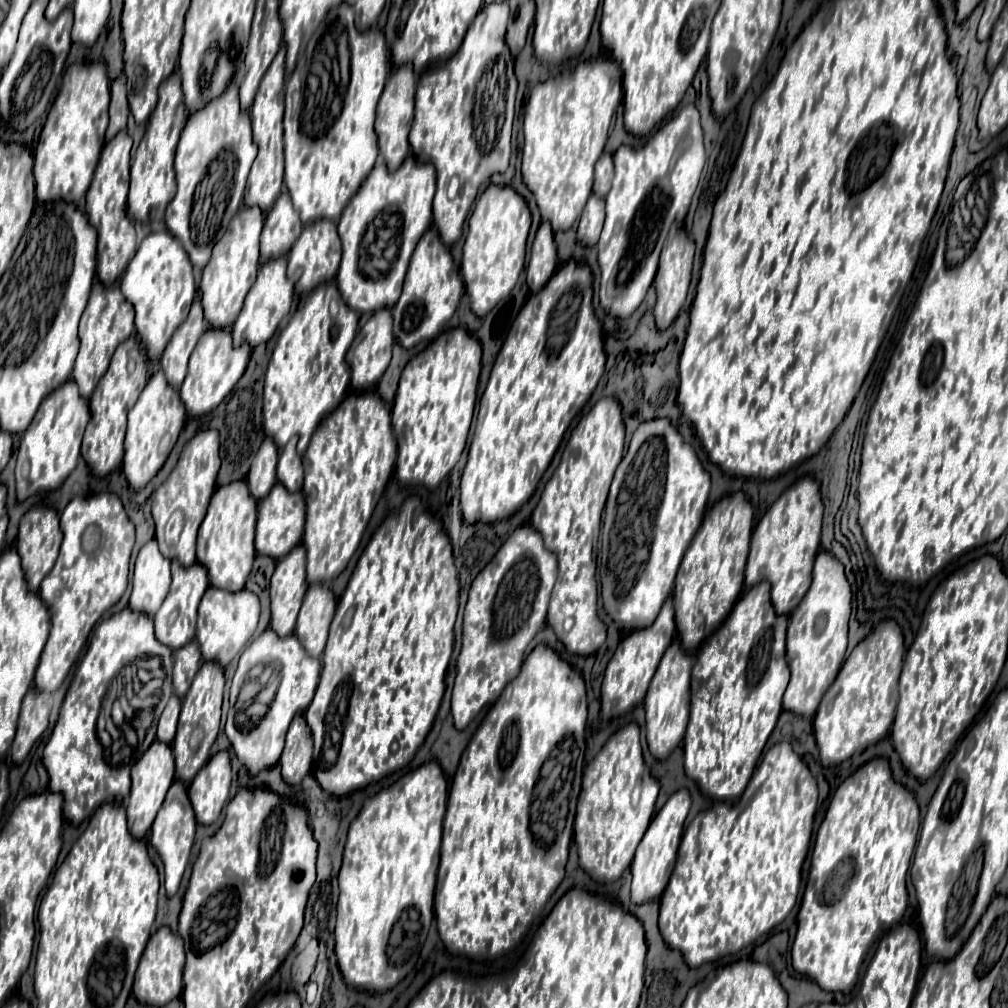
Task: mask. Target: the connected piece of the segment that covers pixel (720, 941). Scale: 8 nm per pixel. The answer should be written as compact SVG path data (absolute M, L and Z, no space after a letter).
M777 742L765 752L745 792L731 808L723 812L699 812L691 820L681 838L677 864L661 894L659 908L659 930L663 940L671 948L681 950L691 968L739 952L757 936L767 934L791 912L799 894L801 866L809 850L815 810L815 778L801 756L791 750L789 742Z

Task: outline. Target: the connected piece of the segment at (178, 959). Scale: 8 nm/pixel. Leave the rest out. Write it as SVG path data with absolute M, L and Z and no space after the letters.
M161 926L147 942L143 956L139 960L139 968L135 972L133 982L133 994L139 1002L147 1002L151 1006L163 1006L171 998L179 998L183 990L183 966L185 966L185 948L183 938L179 934L173 934L167 926Z

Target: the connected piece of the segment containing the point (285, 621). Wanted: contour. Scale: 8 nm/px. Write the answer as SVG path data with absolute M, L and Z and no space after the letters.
M297 544L289 554L277 560L271 576L271 628L279 636L295 630L297 612L307 590L305 548Z

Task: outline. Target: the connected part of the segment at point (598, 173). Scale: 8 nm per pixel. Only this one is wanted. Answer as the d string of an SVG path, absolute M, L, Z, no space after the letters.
M603 152L595 164L595 192L601 198L605 198L607 190L611 188L611 178L613 178L613 160L609 152Z

